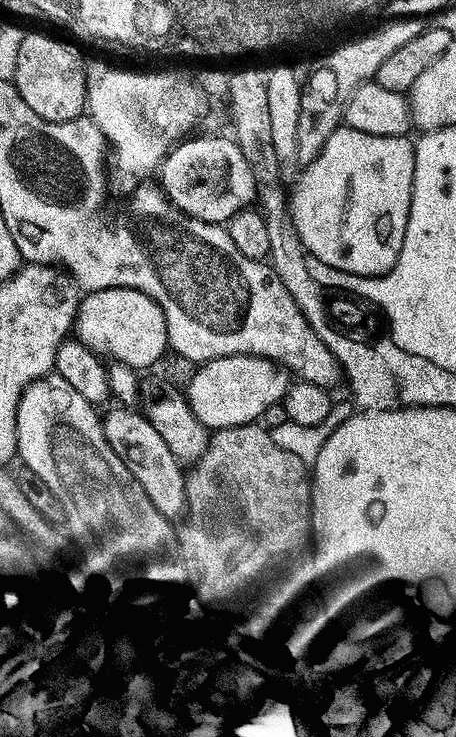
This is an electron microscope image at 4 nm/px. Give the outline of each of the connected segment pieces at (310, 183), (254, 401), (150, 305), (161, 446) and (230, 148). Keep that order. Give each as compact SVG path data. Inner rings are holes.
M347 126L336 128L328 135L326 146L314 157L303 165L304 173L296 180L296 185L290 192L287 201L288 210L292 218L292 225L296 228L298 238L304 243L309 257L326 262L326 266L334 266L343 272L349 272L355 276L385 276L396 265L398 254L402 250L402 242L406 234L406 222L410 214L410 202L412 201L412 187L414 186L414 162L416 150L413 141L408 136L379 136L378 134L366 134Z
M223 356L199 365L195 371L186 387L188 404L209 430L257 423L265 410L283 401L290 383L285 369L261 356Z
M107 288L87 293L80 301L74 325L75 339L85 344L91 352L109 361L116 361L135 370L148 368L169 351L166 318L142 290L133 288Z
M116 406L116 409L103 415L103 432L106 434L111 449L118 454L130 474L143 488L143 492L150 498L155 510L163 517L174 520L180 512L183 513L187 500L185 498L185 473L176 456L171 454L170 448L162 439L162 434L139 409L128 406Z
M200 136L197 140L185 138L169 151L164 163L158 169L158 177L160 176L158 184L164 195L172 201L176 209L183 212L185 216L191 216L193 220L223 225L235 212L241 212L257 199L256 173L248 165L248 160L236 145L235 139L225 136Z

